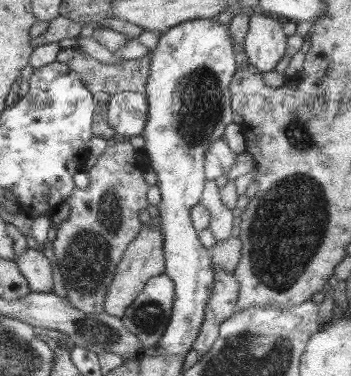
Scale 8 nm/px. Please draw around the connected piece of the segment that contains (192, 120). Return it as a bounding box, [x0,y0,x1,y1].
[142,18,236,356]

